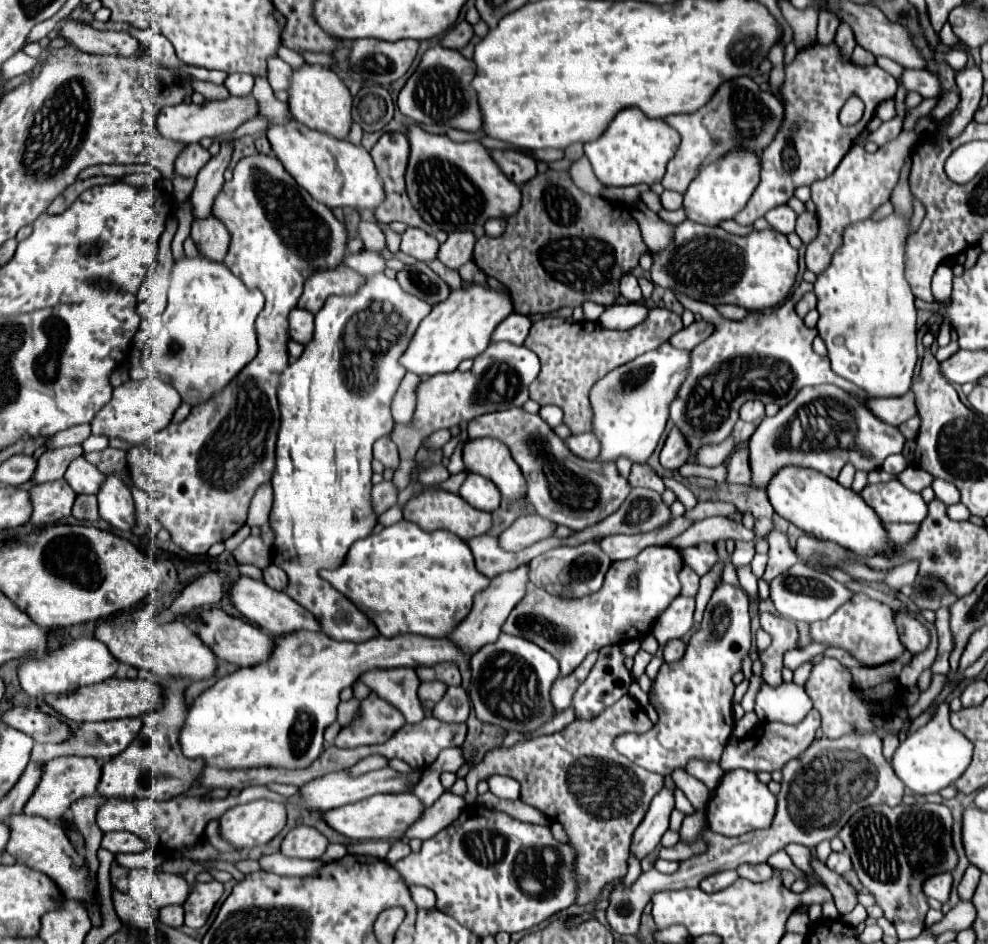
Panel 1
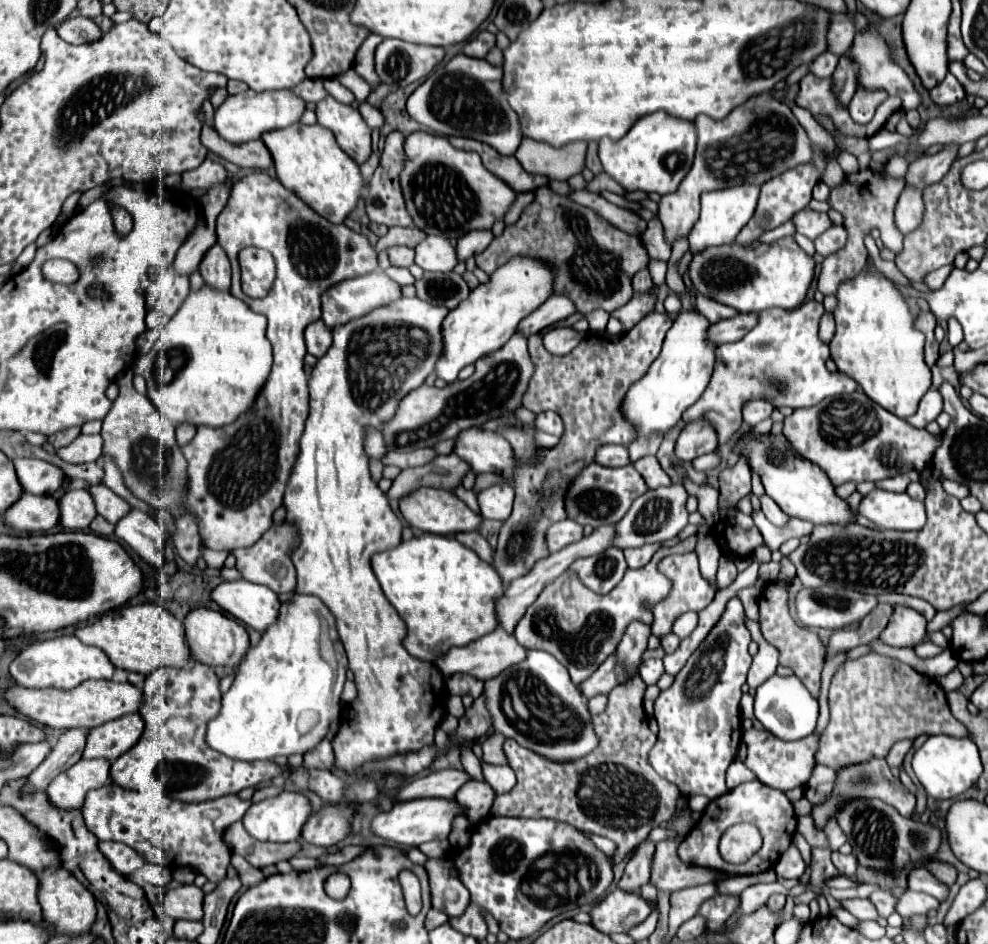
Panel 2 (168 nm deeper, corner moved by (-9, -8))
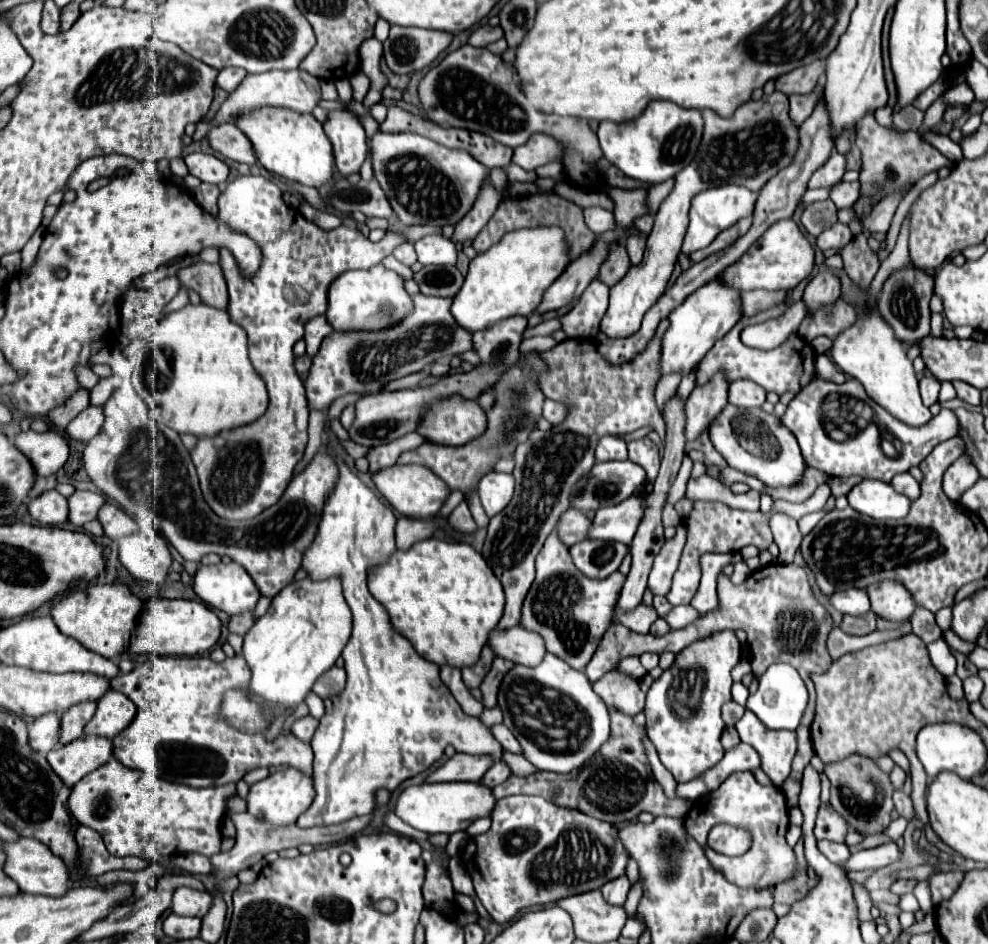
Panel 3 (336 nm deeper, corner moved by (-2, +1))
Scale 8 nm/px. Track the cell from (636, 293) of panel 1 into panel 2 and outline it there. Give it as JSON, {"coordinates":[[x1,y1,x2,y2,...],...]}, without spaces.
{"coordinates":[[640,270,640,272,632,278,632,288,634,288,634,292,638,292,638,294,646,294,646,292,650,292,650,290,654,288,648,270]]}

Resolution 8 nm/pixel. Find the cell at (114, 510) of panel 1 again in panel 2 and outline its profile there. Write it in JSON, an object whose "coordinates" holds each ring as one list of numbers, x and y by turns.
{"coordinates":[[132,508,130,514,118,520,114,534,130,544,146,562,162,568,168,534,150,514]]}

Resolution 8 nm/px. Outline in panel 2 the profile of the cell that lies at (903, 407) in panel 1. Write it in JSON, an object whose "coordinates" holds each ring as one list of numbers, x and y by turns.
{"coordinates":[[928,390,924,394,924,398,920,400,920,406,918,406,916,414,906,418,906,422,916,426,916,428,926,428,930,422,936,420,936,416,940,412,942,412,942,396,940,396,940,392,938,390]]}

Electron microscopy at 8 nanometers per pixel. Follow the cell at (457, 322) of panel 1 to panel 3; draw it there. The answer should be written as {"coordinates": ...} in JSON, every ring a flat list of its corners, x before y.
{"coordinates":[[551,225,507,233,499,245,493,245,487,253,479,253,471,261,465,283,453,299,451,313,455,321,471,333,481,331,499,319,513,315,527,317,539,307,543,293,567,269,569,263,567,241,563,241,563,231,559,227]]}

